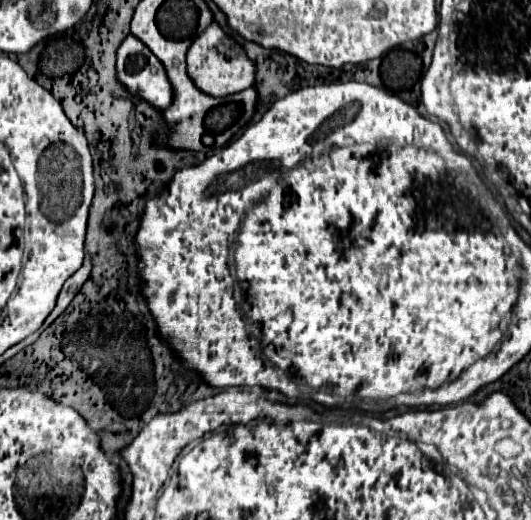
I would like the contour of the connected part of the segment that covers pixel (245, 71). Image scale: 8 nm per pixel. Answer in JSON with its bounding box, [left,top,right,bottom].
[186,23,254,97]

